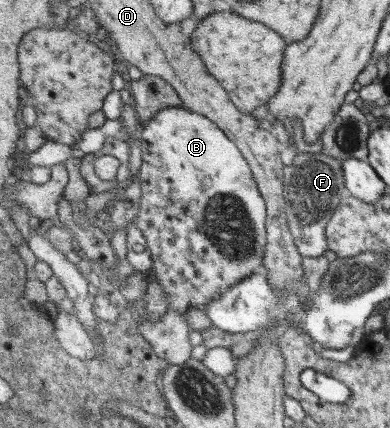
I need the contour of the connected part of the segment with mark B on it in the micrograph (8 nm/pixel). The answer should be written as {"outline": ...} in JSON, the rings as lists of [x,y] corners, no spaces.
{"outline":[[[171,106],[162,109],[155,117],[141,123],[138,136],[141,139],[139,144],[141,145],[143,158],[143,165],[139,171],[139,184],[142,192],[138,213],[132,221],[145,234],[148,241],[147,247],[149,247],[149,251],[152,253],[153,265],[151,265],[149,274],[153,273],[155,275],[155,279],[159,281],[159,285],[163,287],[163,291],[165,291],[167,299],[169,299],[167,311],[181,311],[181,313],[186,315],[191,306],[207,314],[207,311],[209,311],[209,303],[213,303],[213,299],[217,299],[223,293],[227,293],[231,289],[231,286],[235,286],[237,283],[243,283],[245,279],[249,279],[249,275],[253,275],[253,271],[257,267],[265,265],[265,248],[268,245],[266,232],[268,209],[265,198],[258,188],[252,167],[249,165],[243,152],[208,116],[192,112],[187,107],[180,108]]]}

